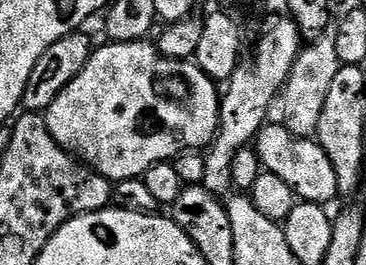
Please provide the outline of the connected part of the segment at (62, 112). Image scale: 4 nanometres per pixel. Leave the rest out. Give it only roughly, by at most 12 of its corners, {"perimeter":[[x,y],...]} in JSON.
{"perimeter":[[110,42],[43,112],[112,183],[212,144],[216,82]]}

